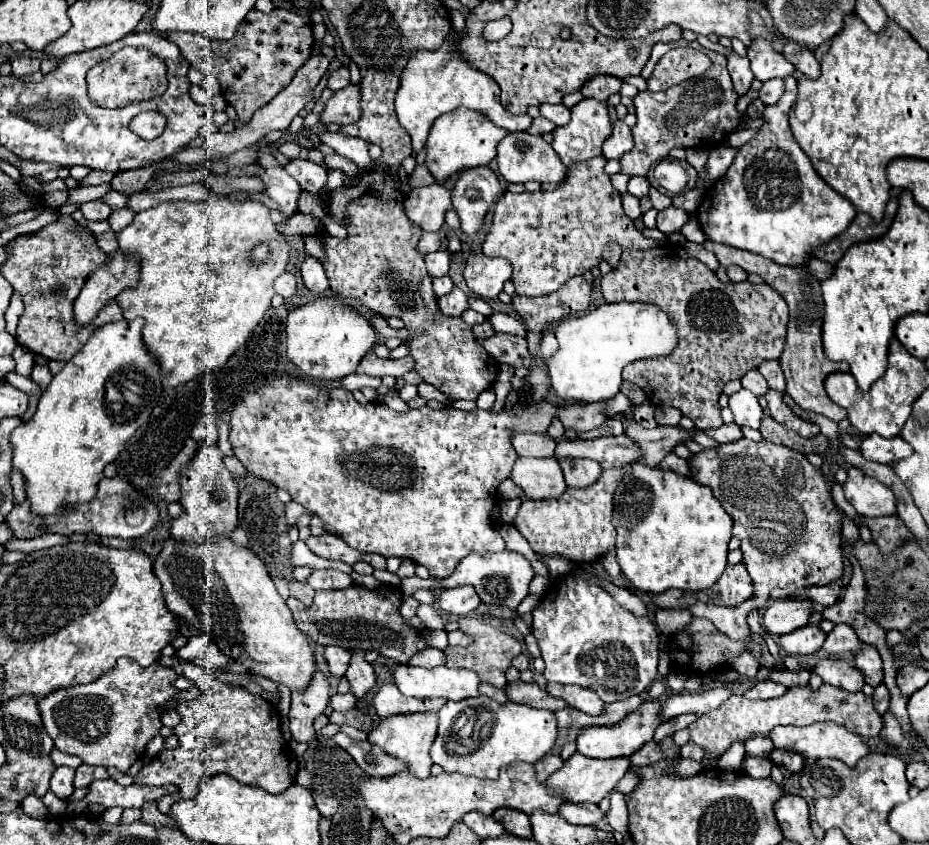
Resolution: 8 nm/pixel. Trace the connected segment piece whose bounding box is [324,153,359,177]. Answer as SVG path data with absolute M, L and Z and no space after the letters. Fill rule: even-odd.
M336 153L327 155L324 157L324 161L330 169L343 169L349 177L355 177L359 173L359 167L353 165L353 161L350 161L346 157L338 155Z

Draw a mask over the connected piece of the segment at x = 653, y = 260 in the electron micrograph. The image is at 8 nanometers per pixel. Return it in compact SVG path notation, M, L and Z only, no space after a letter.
M661 245L637 253L623 251L617 269L611 269L607 275L601 277L601 293L607 303L645 301L657 305L669 315L679 335L677 347L665 357L639 359L625 365L623 379L639 385L653 405L677 407L685 417L693 419L695 427L701 431L723 425L719 415L721 409L717 403L723 385L731 379L741 379L749 369L755 369L767 359L779 359L785 345L789 309L785 299L779 297L779 293L773 287L769 287L767 283L751 285L749 281L725 285L715 277L715 273L707 265L689 257L681 245Z

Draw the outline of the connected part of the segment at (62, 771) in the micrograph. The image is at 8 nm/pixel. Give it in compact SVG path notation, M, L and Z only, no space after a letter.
M59 766L55 769L53 777L51 777L51 791L59 797L65 799L73 793L73 780L75 777L75 769L68 766Z

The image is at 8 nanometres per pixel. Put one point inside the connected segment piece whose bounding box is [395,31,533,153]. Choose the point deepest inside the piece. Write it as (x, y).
(434, 82)

